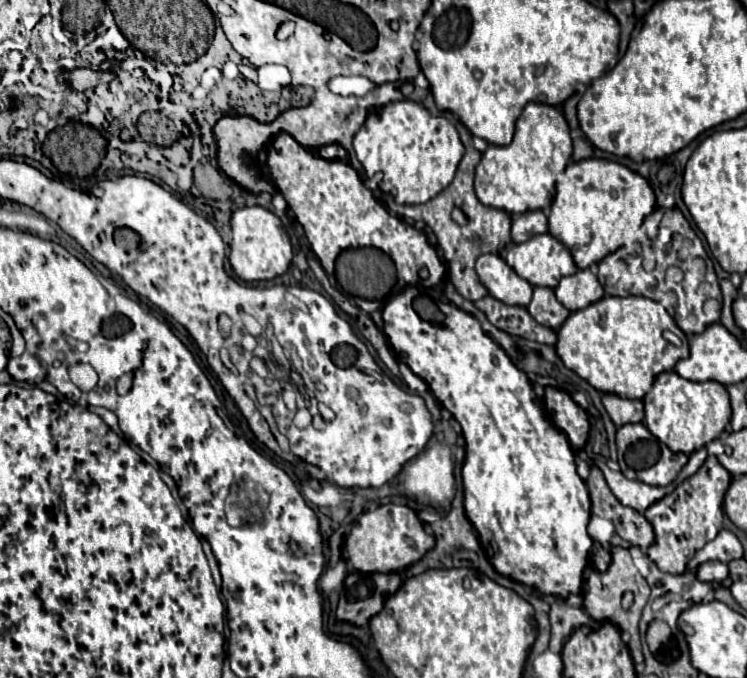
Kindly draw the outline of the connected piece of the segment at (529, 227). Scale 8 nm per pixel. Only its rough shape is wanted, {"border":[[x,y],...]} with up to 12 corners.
{"border":[[526,211],[512,221],[512,241],[524,243],[548,231],[542,211]]}

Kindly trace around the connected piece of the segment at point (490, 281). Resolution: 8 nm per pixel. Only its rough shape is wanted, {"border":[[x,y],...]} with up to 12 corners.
{"border":[[500,255],[478,257],[476,273],[494,299],[528,307],[532,285]]}

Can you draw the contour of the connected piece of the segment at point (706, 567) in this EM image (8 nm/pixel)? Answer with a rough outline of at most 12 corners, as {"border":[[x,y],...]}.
{"border":[[720,561],[698,565],[696,577],[706,583],[720,583],[728,567]]}

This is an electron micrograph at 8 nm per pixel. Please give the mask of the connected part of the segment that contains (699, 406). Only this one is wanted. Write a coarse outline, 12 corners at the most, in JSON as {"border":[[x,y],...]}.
{"border":[[660,373],[644,425],[690,455],[730,423],[726,387]]}

